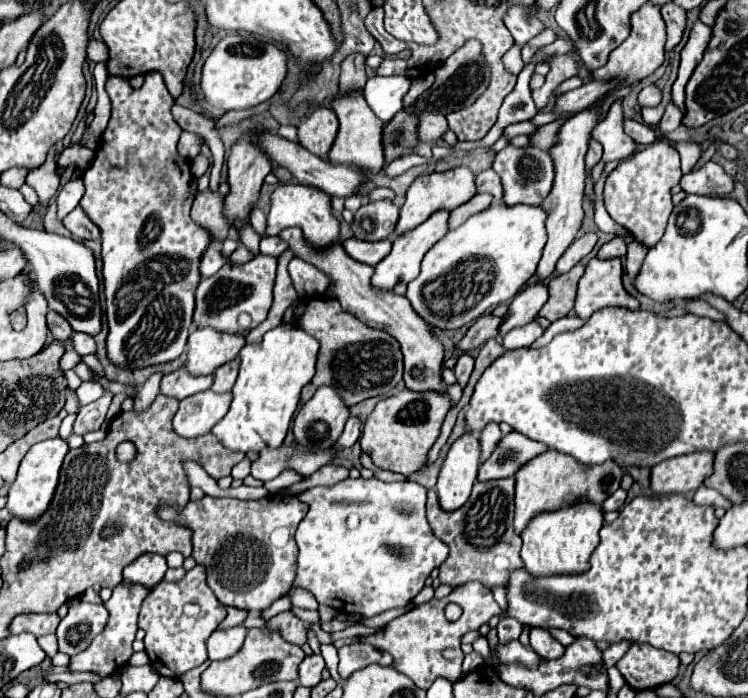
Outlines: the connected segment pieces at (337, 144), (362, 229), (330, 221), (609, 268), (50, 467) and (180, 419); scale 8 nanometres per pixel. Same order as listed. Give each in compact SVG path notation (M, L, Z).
M361 91L337 95L331 101L331 107L339 117L339 131L337 131L337 137L329 151L329 161L343 163L343 165L355 165L359 169L369 169L369 171L377 173L385 165L382 145L384 123L375 117L375 113L367 105Z
M373 201L359 207L351 231L361 241L383 241L395 231L399 207L393 201Z
M279 185L271 197L271 211L267 215L265 235L277 237L287 227L301 227L303 237L313 249L327 249L331 245L341 245L339 221L331 213L331 197L315 187L307 185Z
M591 259L587 263L585 275L579 281L579 291L575 299L575 313L581 319L589 319L595 311L605 307L639 309L639 301L631 297L621 283L621 261L619 259Z
M61 437L41 441L27 451L27 455L23 457L19 465L17 479L13 481L9 495L7 495L7 507L11 509L15 517L35 519L39 517L39 513L43 513L43 509L47 509L47 505L51 503L51 493L55 493L55 485L59 481L59 469L61 469L61 463L67 451L69 451L67 441L63 441Z
M209 389L183 399L173 419L173 429L181 437L207 435L213 425L219 423L221 417L229 411L231 397L231 393L213 393Z

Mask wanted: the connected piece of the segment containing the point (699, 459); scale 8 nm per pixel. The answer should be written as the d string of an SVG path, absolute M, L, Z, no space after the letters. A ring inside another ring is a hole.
M695 451L661 461L651 469L651 489L661 495L695 491L713 473L713 459L711 451Z

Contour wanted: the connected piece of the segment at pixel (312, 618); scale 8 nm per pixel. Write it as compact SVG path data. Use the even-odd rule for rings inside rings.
M294 606L291 608L291 612L297 615L307 625L320 623L320 616L317 610L305 610Z

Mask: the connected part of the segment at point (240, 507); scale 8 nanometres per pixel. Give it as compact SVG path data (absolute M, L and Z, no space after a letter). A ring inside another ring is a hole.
M269 495L257 501L237 501L233 497L215 499L203 497L189 501L185 507L163 503L159 507L159 519L191 529L193 559L207 571L207 585L215 597L235 609L263 611L279 597L287 595L291 581L295 579L295 539L293 533L307 513L297 497ZM279 527L287 527L291 537L283 547L271 543L271 533Z

